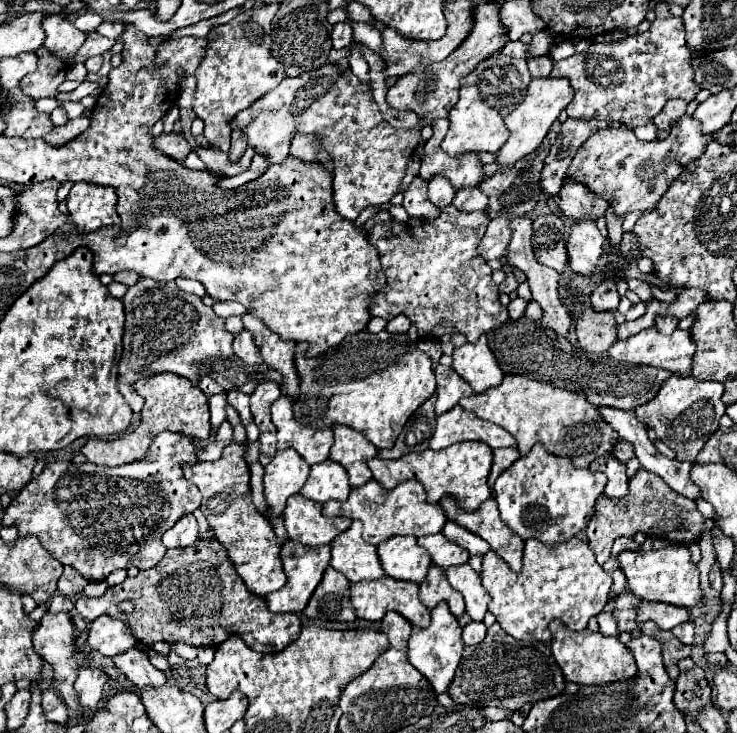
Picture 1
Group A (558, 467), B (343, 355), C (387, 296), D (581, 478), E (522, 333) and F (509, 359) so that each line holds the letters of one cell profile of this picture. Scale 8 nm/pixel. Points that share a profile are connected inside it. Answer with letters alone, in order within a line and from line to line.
A D
B
C
E F

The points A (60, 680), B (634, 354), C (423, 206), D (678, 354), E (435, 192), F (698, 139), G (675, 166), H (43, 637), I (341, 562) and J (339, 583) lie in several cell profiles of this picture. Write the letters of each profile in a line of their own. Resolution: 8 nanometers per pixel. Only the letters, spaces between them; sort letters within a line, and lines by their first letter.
A H
B D
C
E
F G
I
J

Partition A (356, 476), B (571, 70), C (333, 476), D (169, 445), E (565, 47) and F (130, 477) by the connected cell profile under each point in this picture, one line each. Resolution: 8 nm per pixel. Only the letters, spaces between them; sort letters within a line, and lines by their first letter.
A
B
C
D F
E

